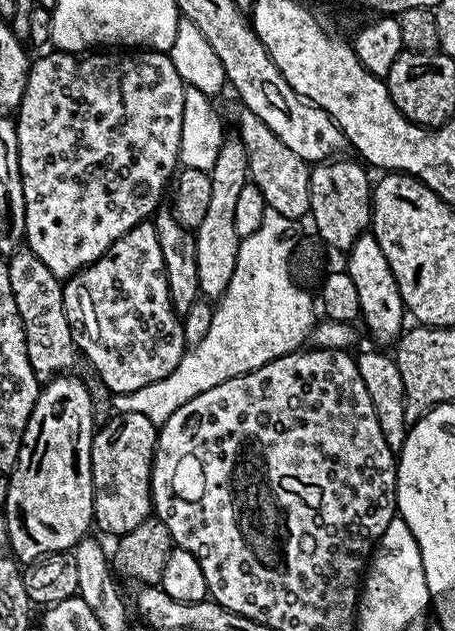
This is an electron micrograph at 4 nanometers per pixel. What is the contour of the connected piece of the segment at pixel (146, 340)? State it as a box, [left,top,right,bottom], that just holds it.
[63,221,185,395]

